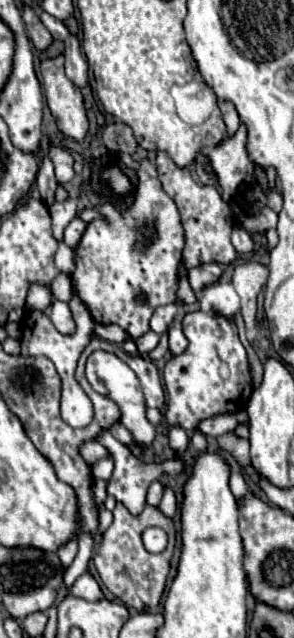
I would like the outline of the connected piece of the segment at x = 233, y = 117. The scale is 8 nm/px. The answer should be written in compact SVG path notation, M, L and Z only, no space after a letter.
M222 102L220 104L220 112L222 112L222 118L224 118L224 124L226 124L226 138L232 138L240 126L238 122L238 114L234 110L234 104L232 102Z

